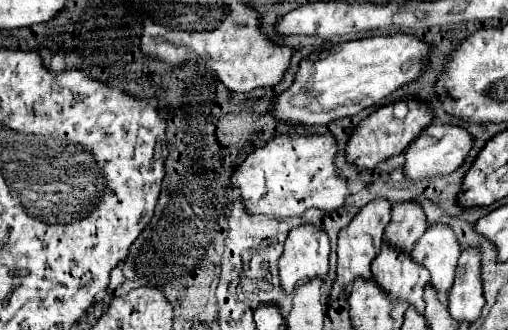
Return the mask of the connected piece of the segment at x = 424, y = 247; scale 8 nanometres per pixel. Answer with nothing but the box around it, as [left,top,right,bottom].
[412,223,462,291]

